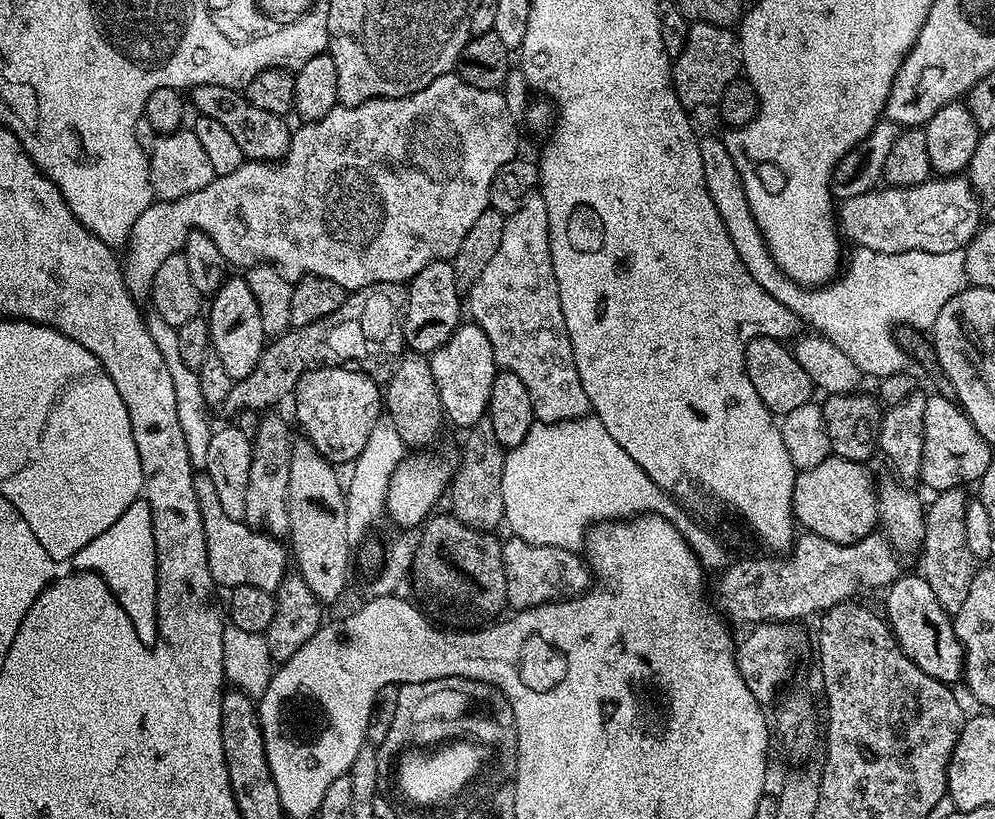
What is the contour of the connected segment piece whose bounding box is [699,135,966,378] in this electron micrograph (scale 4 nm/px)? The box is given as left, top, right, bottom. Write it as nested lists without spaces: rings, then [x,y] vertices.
[[[716,136],[699,137],[700,153],[702,154],[702,174],[704,175],[704,185],[730,234],[730,242],[734,250],[738,250],[738,258],[742,258],[742,266],[750,270],[750,278],[766,290],[782,306],[791,310],[795,317],[813,324],[813,329],[819,330],[823,337],[838,346],[850,356],[851,361],[856,363],[865,377],[873,376],[879,378],[889,376],[895,372],[905,371],[904,352],[900,349],[898,341],[892,337],[891,328],[895,324],[909,324],[912,328],[928,328],[937,323],[940,318],[942,306],[950,302],[952,296],[965,287],[966,277],[964,274],[964,254],[959,252],[943,252],[934,254],[933,252],[903,252],[902,254],[882,254],[881,252],[871,252],[865,248],[856,248],[853,251],[852,261],[847,264],[840,275],[831,281],[827,286],[819,290],[809,290],[801,285],[795,284],[788,276],[777,268],[774,258],[768,252],[766,242],[760,233],[760,227],[754,222],[752,211],[746,198],[746,190],[742,178],[736,169],[734,158],[730,158],[730,150],[723,139]]]

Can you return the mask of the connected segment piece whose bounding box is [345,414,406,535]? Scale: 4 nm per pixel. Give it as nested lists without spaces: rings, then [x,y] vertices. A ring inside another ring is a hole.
[[[382,414],[378,422],[374,424],[362,454],[354,461],[350,484],[347,483],[346,486],[347,528],[350,532],[355,535],[360,534],[380,516],[383,517],[387,507],[390,478],[405,455],[406,445],[396,432],[392,420],[386,414]]]

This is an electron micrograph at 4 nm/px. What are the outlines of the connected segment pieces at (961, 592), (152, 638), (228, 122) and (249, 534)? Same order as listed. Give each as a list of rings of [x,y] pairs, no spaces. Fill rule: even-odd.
[[[963,487],[951,488],[945,492],[937,492],[931,498],[924,513],[926,534],[924,547],[919,553],[919,575],[930,582],[930,590],[934,590],[934,598],[942,606],[942,610],[955,614],[962,610],[962,602],[966,602],[966,594],[970,594],[970,582],[978,571],[978,561],[970,554],[970,546],[966,546],[966,510],[969,493]]]
[[[147,499],[135,500],[122,514],[118,522],[102,530],[94,542],[82,546],[70,561],[77,572],[92,572],[106,582],[109,592],[126,610],[138,638],[146,645],[156,642],[156,547],[152,529],[152,511]]]
[[[198,84],[191,89],[190,104],[197,108],[195,111],[199,115],[210,116],[222,122],[226,131],[238,141],[238,147],[249,161],[280,162],[287,157],[288,144],[292,140],[292,132],[287,124],[289,121],[278,114],[270,114],[270,110],[254,106],[237,89],[217,84]]]
[[[197,471],[193,475],[192,485],[202,518],[206,558],[213,581],[217,585],[225,584],[228,590],[238,586],[258,586],[258,590],[275,593],[290,568],[290,556],[285,545],[277,537],[249,528],[243,520],[229,518],[222,511],[222,502],[218,502],[218,489],[214,487],[214,482],[210,482],[207,471]]]

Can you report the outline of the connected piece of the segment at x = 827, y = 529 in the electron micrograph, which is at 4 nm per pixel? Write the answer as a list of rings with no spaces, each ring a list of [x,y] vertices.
[[[828,456],[818,466],[797,471],[792,491],[792,514],[801,529],[835,544],[856,544],[878,528],[878,488],[864,464]]]

